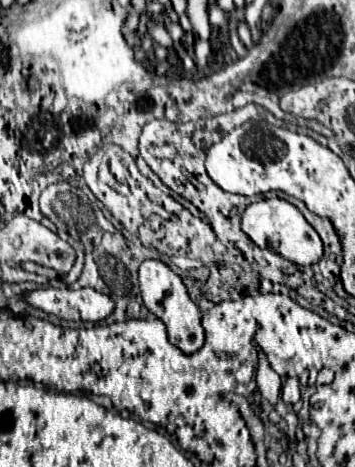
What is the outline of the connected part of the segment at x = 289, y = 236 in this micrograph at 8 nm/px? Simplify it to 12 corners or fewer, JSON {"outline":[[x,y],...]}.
{"outline":[[273,197],[251,203],[241,227],[295,265],[323,255],[301,211]]}

